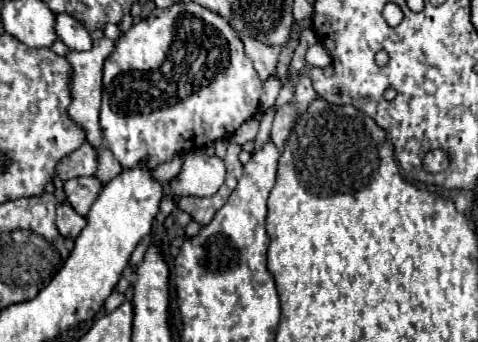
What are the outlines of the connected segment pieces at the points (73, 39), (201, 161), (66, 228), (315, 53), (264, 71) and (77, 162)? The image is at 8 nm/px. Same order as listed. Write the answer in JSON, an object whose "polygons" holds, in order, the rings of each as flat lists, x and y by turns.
{"polygons":[[[58,14,56,16,56,32,58,32,58,38,70,50,80,52,80,50,90,50,92,48,92,38,86,32,86,28,68,14]],[[188,152,178,178,172,180,168,196,212,196,226,180,224,160,218,156,206,156,204,152]],[[62,202,58,204,56,208,56,226,58,226,58,232,64,236,64,238,76,238,84,226,86,226,86,218,82,218,80,214,76,214,76,210,68,204,68,202]],[[316,44,316,46,310,46,308,48,306,62,308,62,308,68,312,68,312,66,326,68,328,64,332,64,332,56,328,54,328,50,322,44]],[[240,36,240,38,244,42,244,50,248,58,254,62,254,68,260,74,260,80,266,82,270,76,276,76,280,48,268,48,266,44,260,44,258,40,248,40,248,36]],[[84,142,76,152,64,158,64,170,68,178,62,180,78,176,94,176,98,170,98,150,90,142]]]}

